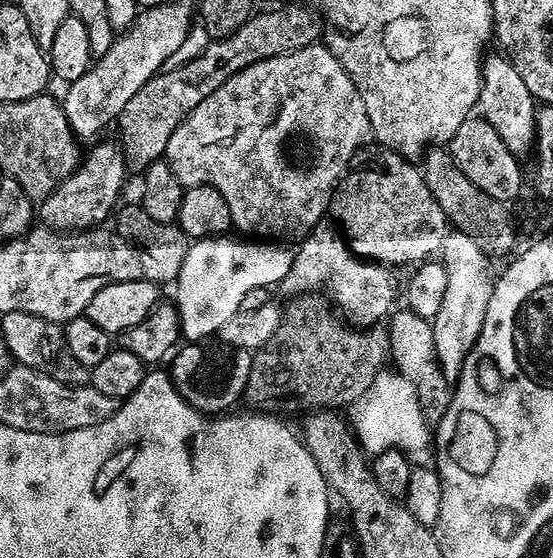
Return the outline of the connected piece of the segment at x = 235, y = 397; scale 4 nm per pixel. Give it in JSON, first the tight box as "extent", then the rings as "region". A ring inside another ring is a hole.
{"extent":[171,344,253,416],"region":[[[223,344],[215,345],[188,346],[171,359],[172,382],[180,393],[179,401],[192,407],[201,416],[220,414],[223,410],[230,409],[236,401],[239,403],[250,380],[253,351],[234,350],[231,346]]]}

